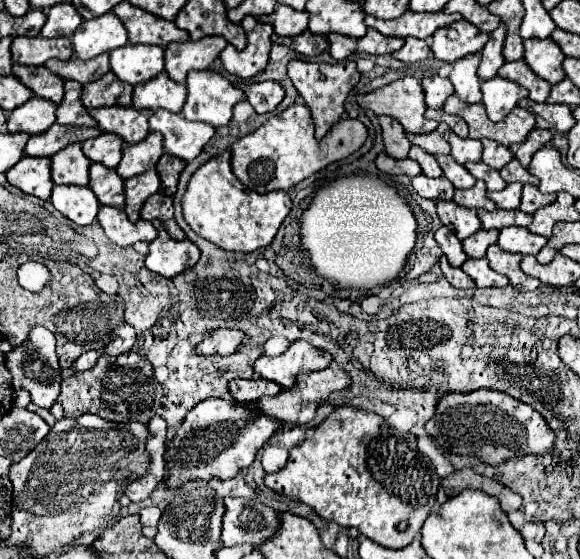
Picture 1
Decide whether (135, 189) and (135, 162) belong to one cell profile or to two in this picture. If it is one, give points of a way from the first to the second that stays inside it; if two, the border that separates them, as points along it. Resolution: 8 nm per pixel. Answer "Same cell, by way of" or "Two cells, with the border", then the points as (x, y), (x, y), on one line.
Two cells, with the border (124, 180), (131, 179), (132, 177), (136, 177), (136, 175), (141, 175), (146, 171), (151, 171), (152, 169), (155, 169)

